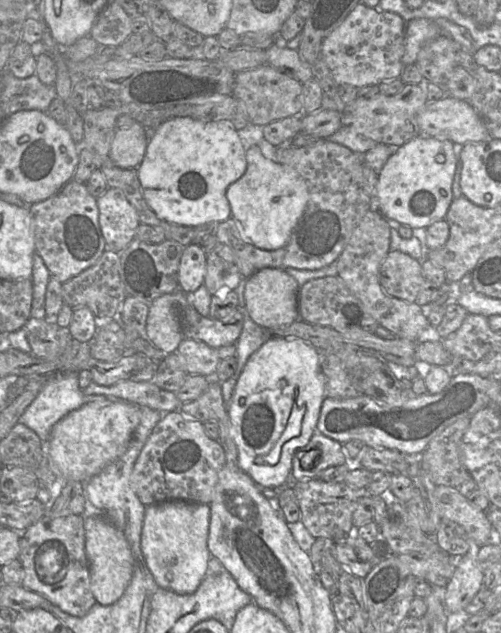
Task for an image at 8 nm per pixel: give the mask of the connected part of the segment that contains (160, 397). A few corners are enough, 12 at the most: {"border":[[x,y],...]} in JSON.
{"border":[[128,379],[112,386],[92,381],[85,395],[115,396],[161,413],[179,411],[174,392]]}

